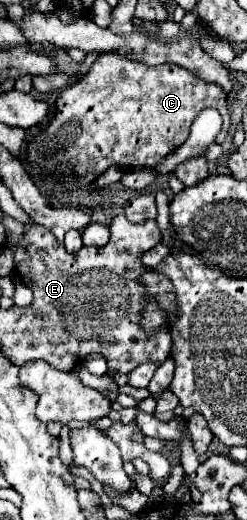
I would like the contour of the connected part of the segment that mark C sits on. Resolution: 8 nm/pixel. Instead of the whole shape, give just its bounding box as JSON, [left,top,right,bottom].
[27,53,231,183]

